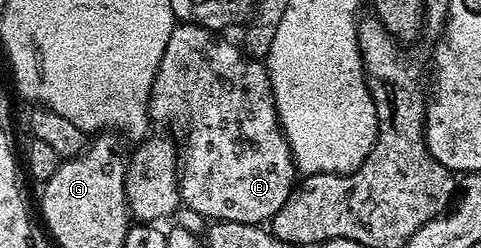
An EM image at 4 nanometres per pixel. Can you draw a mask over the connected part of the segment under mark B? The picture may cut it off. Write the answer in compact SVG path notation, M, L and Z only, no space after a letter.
M176 23L173 34L169 34L169 43L165 46L165 54L161 58L161 66L157 66L157 74L153 78L151 99L149 101L149 116L152 121L159 124L180 124L183 127L183 148L181 144L181 163L179 166L179 198L184 209L196 212L199 216L208 216L207 220L227 221L229 223L257 224L269 222L289 198L291 189L297 183L297 169L295 160L287 145L283 127L279 125L279 115L275 109L275 99L271 83L267 77L267 69L258 59L252 58L243 51L238 43L230 44L222 40L222 35L216 34L210 28L202 28L200 24Z

